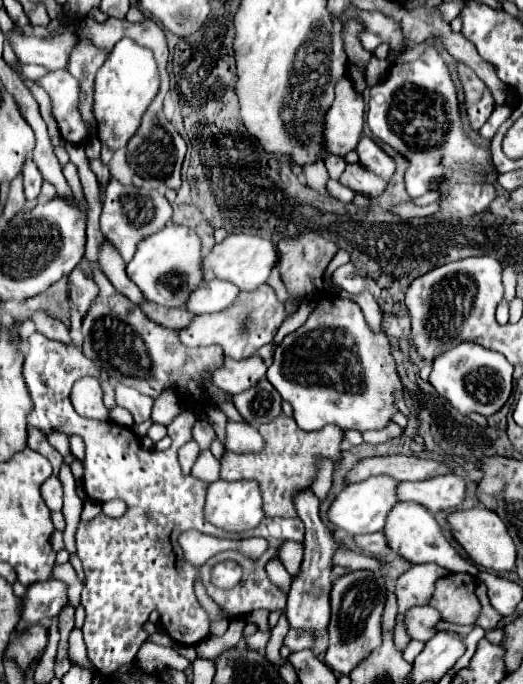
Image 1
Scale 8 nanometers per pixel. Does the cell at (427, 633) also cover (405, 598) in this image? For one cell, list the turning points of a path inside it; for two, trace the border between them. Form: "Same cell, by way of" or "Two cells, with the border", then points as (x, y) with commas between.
Two cells, with the border (411, 639), (410, 636), (406, 633), (404, 625), (402, 625), (404, 615), (406, 614), (406, 611), (409, 610), (410, 607), (428, 605)

